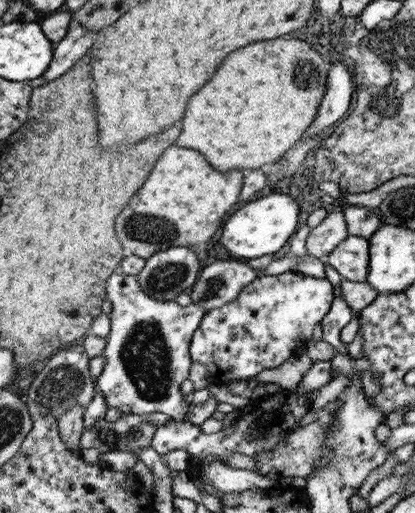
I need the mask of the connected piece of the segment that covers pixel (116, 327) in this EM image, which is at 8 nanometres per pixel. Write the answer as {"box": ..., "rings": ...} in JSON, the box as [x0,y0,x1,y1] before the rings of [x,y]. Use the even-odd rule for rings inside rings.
{"box":[96,272,205,422],"rings":[[[113,272],[107,280],[107,296],[112,304],[109,318],[111,322],[109,334],[106,336],[105,366],[96,381],[96,388],[103,391],[108,409],[117,407],[123,411],[123,416],[135,414],[150,416],[151,413],[161,412],[177,422],[185,420],[192,413],[192,406],[187,404],[181,393],[181,384],[189,376],[191,368],[191,355],[189,346],[195,330],[201,326],[205,316],[205,307],[191,303],[180,306],[175,301],[162,301],[147,295],[134,276],[123,272]]]}

